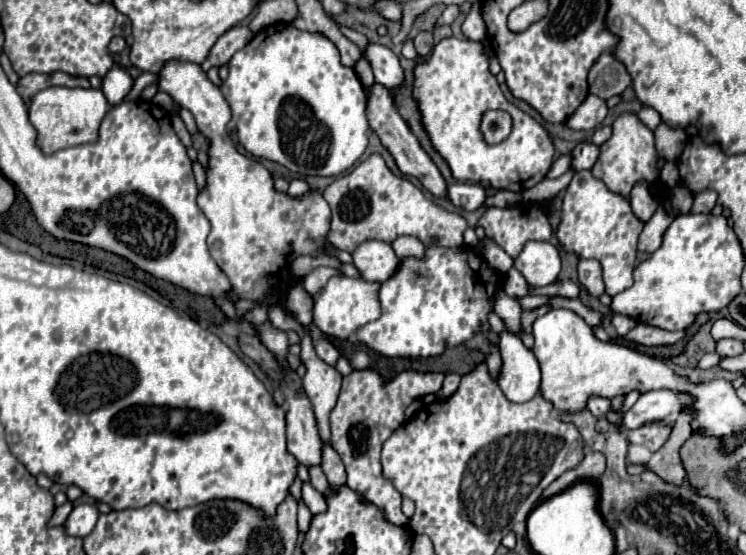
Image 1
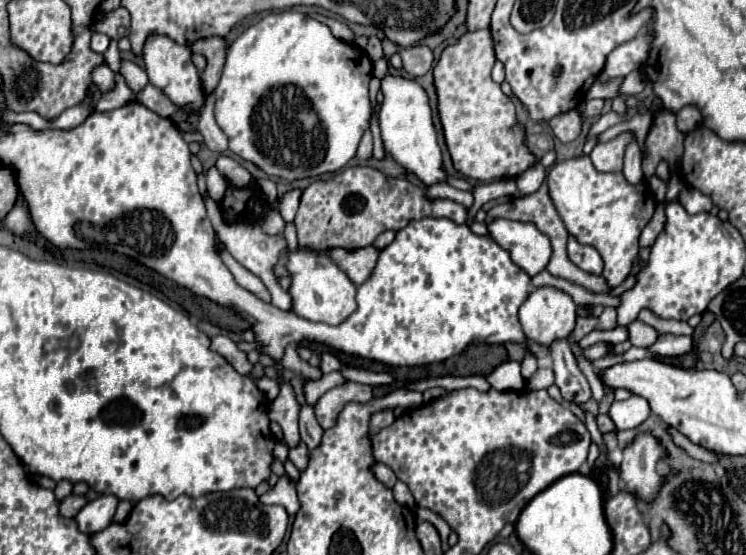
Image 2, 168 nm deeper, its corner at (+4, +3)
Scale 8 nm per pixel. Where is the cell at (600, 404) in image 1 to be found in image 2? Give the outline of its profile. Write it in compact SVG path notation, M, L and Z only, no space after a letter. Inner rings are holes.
M566 339L552 343L550 355L554 359L556 385L562 393L562 397L576 403L576 405L586 403L590 399L590 385L576 363L576 357L570 349L570 343Z

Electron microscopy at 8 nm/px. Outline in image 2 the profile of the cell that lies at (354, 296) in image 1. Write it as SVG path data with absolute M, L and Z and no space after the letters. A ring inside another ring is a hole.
M288 249L282 251L282 261L286 261L288 271L292 273L292 311L308 321L316 323L328 323L328 325L340 325L348 315L354 313L356 309L356 285L346 277L346 273L332 263L328 255L316 255L316 253L304 253L296 251L290 253Z

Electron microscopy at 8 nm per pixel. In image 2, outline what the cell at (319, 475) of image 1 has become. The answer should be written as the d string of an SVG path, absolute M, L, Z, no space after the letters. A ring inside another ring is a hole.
M300 443L296 449L290 449L288 457L298 467L298 471L304 471L304 467L308 467L308 447L304 447L304 443Z

